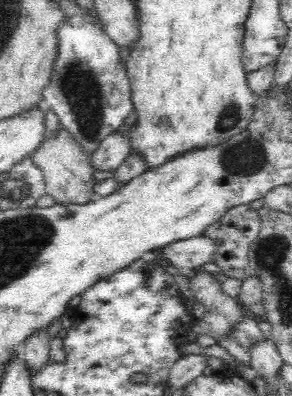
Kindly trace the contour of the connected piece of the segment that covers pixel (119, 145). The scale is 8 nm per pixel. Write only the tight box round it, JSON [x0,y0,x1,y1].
[90,132,131,172]

